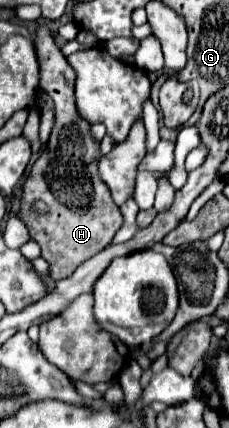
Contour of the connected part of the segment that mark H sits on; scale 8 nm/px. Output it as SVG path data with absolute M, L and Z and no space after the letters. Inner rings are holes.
M39 26L35 32L35 54L39 60L39 86L55 102L55 126L47 146L25 178L17 216L29 226L31 238L39 242L41 256L49 262L49 278L57 282L71 276L79 264L111 244L115 232L123 226L123 214L97 174L101 156L99 144L91 138L91 126L75 110L75 70L57 48L47 26ZM37 200L47 204L47 214L33 210Z

